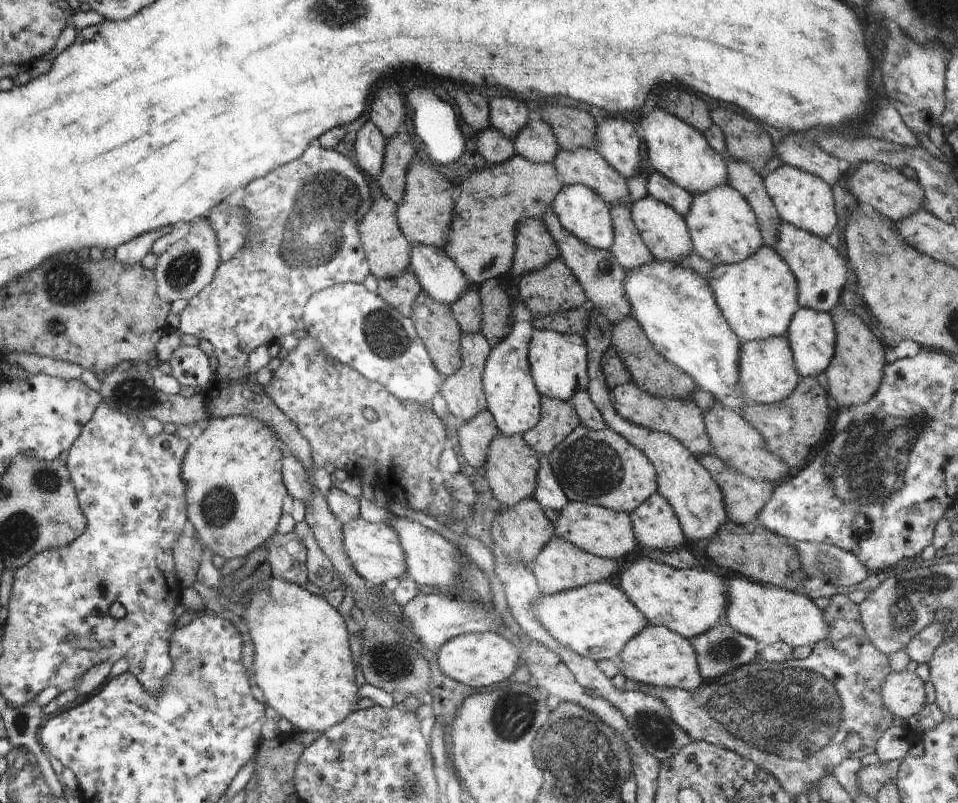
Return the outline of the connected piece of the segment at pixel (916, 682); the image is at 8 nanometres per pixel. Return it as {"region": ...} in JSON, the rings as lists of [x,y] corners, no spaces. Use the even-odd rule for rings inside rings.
{"region":[[[906,671],[888,674],[882,684],[882,704],[894,717],[906,719],[926,706],[924,683],[916,673]]]}

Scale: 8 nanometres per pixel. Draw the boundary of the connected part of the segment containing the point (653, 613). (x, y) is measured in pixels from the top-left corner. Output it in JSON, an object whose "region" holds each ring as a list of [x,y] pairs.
{"region":[[[651,558],[621,565],[619,588],[653,626],[662,626],[692,639],[720,625],[725,619],[728,598],[726,580],[702,568],[674,569]]]}

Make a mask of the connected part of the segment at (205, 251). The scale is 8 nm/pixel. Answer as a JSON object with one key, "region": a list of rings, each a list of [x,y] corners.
{"region":[[[207,216],[192,222],[188,233],[158,257],[158,264],[153,270],[157,283],[157,296],[170,304],[178,300],[190,300],[199,294],[212,283],[216,270],[222,263],[217,233]]]}

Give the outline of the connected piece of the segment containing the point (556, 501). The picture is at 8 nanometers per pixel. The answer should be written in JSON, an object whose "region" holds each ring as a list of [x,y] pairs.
{"region":[[[540,458],[539,472],[537,476],[537,488],[533,498],[539,502],[543,510],[562,511],[569,504],[566,494],[556,481],[551,465],[546,458]]]}

